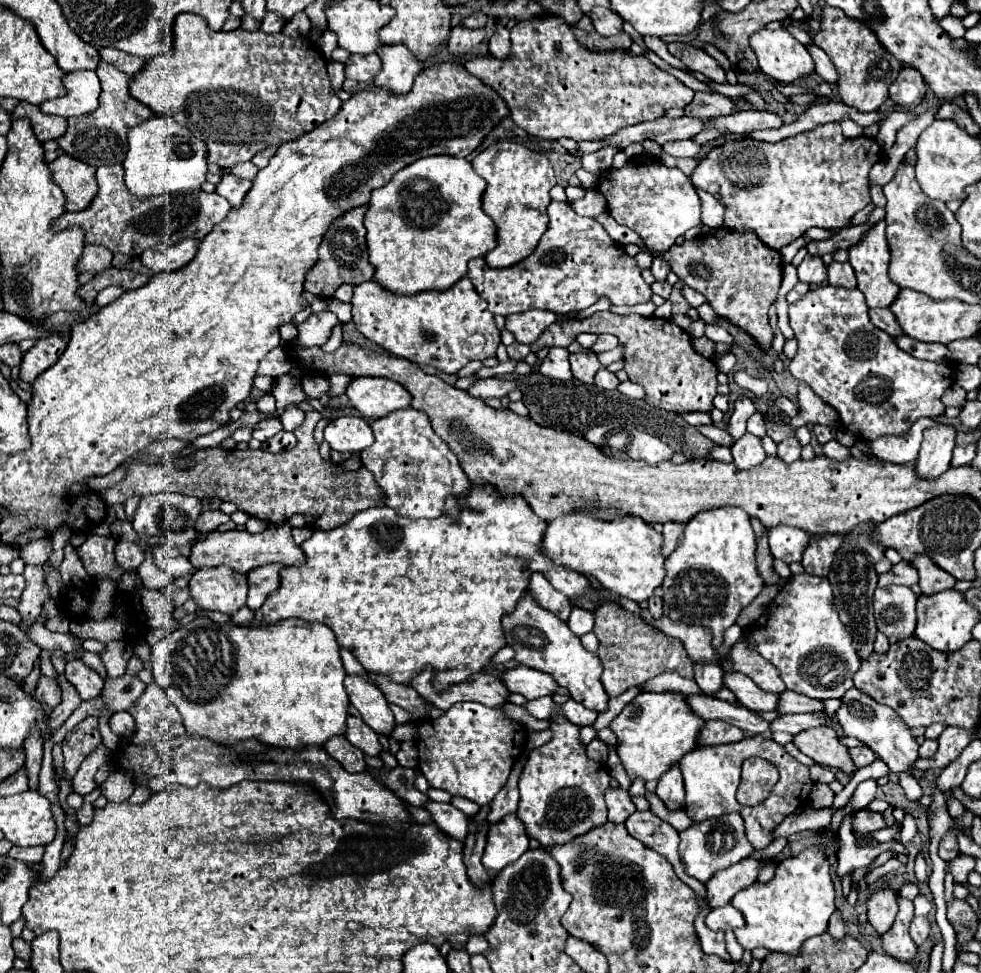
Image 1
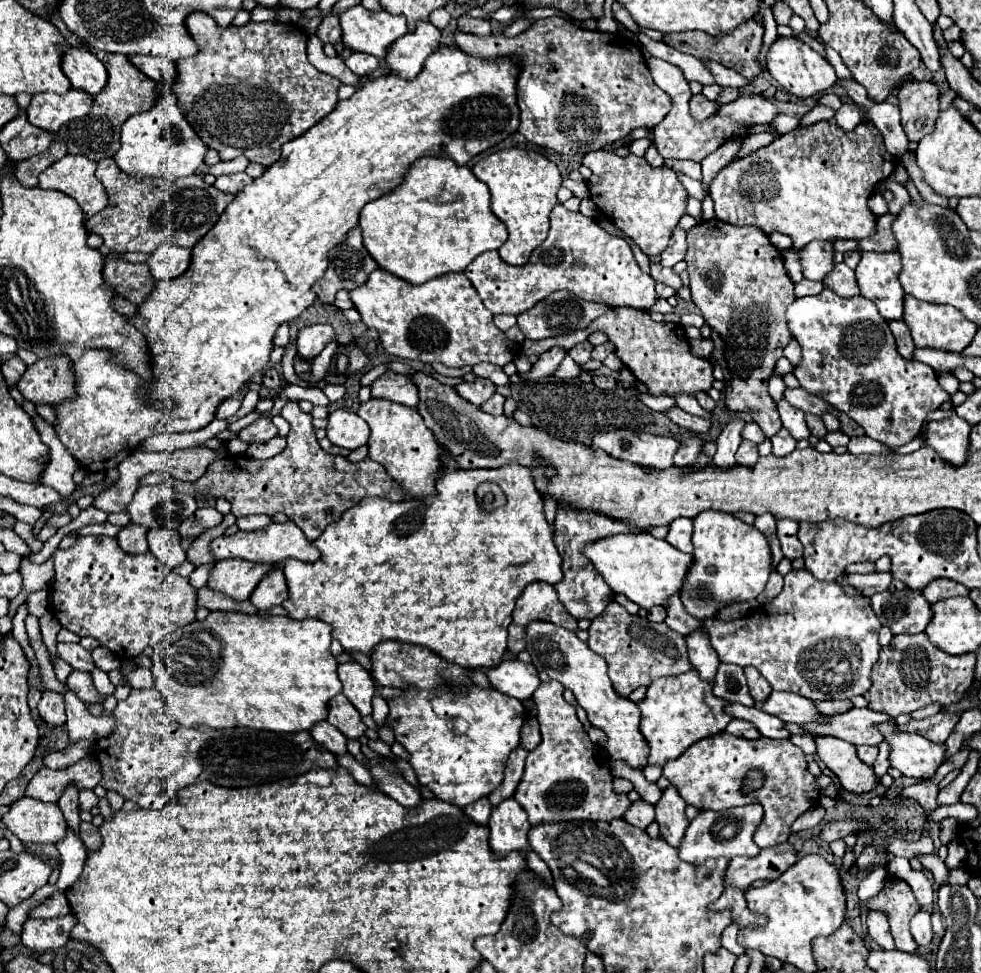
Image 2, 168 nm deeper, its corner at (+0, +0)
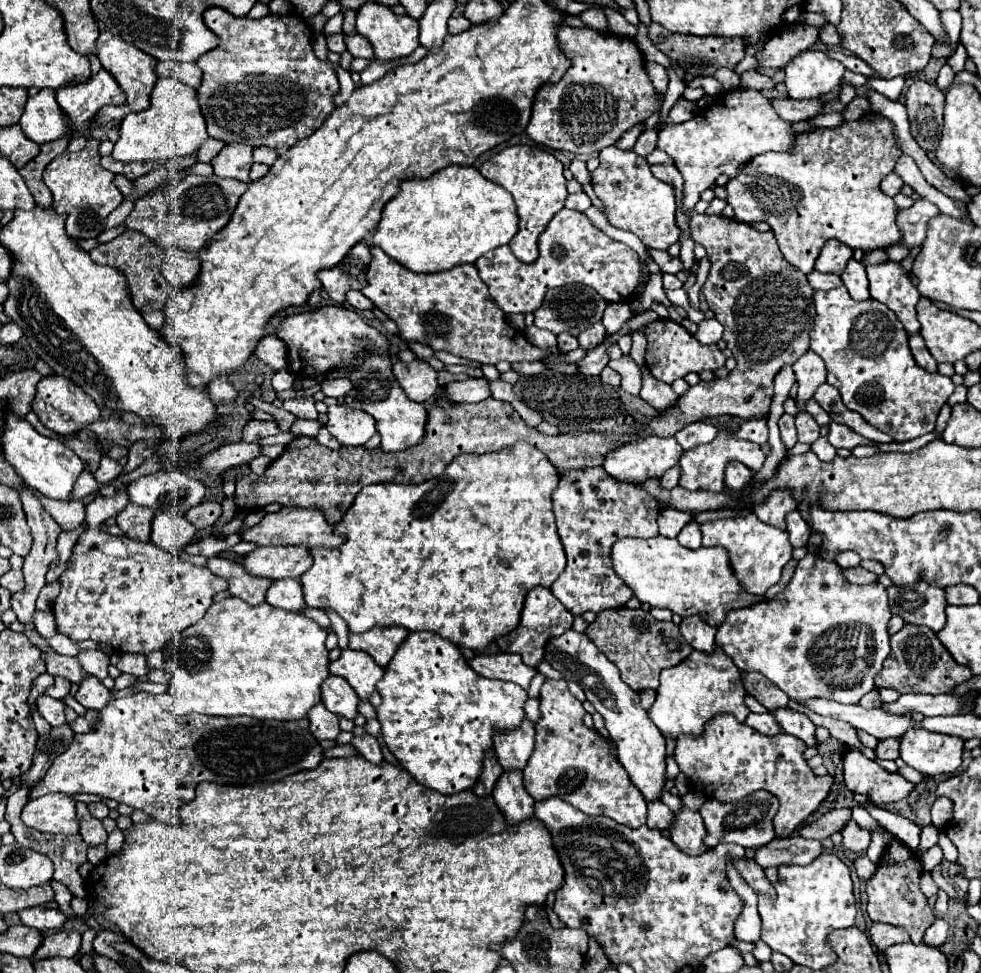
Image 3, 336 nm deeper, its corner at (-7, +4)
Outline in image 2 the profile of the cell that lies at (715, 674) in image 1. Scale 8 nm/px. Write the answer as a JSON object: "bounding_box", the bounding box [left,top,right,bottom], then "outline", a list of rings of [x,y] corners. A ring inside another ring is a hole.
{"bounding_box":[686,631,720,681],"outline":[[[694,631],[694,633],[686,635],[686,645],[688,645],[688,655],[690,655],[692,667],[700,673],[702,679],[710,681],[716,675],[720,661],[716,657],[716,651],[710,647],[708,633]]]}

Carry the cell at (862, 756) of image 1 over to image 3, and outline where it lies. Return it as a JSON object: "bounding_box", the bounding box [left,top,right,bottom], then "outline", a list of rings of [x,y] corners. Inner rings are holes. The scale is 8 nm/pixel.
{"bounding_box":[873,739,899,759],"outline":[[[881,739],[877,743],[877,747],[873,749],[875,751],[875,757],[879,759],[897,759],[899,757],[899,739]]]}

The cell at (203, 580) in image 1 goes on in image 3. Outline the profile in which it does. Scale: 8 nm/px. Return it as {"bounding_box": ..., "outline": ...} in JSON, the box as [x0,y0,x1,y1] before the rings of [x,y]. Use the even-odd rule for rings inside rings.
{"bounding_box":[241,547,311,579],"outline":[[[257,547],[241,559],[243,569],[251,577],[263,579],[299,579],[303,571],[309,569],[311,557],[307,547]]]}

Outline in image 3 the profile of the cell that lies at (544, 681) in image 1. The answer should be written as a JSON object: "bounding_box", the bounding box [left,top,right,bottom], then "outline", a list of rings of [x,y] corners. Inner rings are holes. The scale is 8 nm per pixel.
{"bounding_box":[469,653,537,689],"outline":[[[495,653],[495,655],[477,655],[469,661],[469,665],[485,677],[513,681],[523,689],[529,689],[531,679],[537,675],[535,667],[523,663],[523,659],[515,653]]]}

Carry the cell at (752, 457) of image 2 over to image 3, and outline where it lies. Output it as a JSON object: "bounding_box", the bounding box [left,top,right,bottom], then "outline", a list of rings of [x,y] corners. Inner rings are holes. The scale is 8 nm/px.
{"bounding_box":[679,430,765,491],"outline":[[[719,430],[719,435],[715,441],[707,443],[707,445],[701,445],[697,449],[691,449],[691,451],[685,451],[679,459],[679,465],[681,465],[681,481],[679,485],[681,487],[687,487],[691,491],[697,491],[697,489],[707,491],[722,491],[725,488],[724,472],[727,461],[741,461],[743,465],[747,465],[751,471],[759,471],[765,463],[765,455],[761,453],[761,447],[751,443],[751,441],[741,441],[741,439],[733,439],[733,432],[729,430]]]}

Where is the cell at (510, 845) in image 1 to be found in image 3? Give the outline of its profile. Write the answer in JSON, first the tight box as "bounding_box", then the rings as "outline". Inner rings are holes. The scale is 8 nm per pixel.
{"bounding_box":[493,771,535,827],"outline":[[[521,771],[503,773],[503,777],[499,777],[499,785],[495,787],[493,799],[503,811],[503,817],[509,827],[517,827],[519,823],[535,815],[535,801],[523,789]]]}

